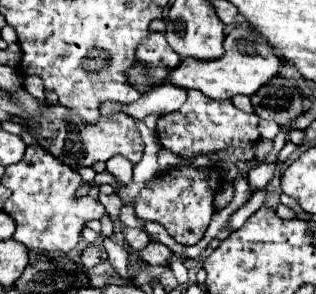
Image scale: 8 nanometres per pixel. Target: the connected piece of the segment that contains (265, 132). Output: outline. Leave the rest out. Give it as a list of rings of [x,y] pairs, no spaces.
[[[260,120],[258,128],[260,128],[262,138],[270,138],[270,140],[274,140],[274,136],[276,136],[278,130],[280,130],[280,126],[278,126],[276,122],[272,122],[272,120]]]

